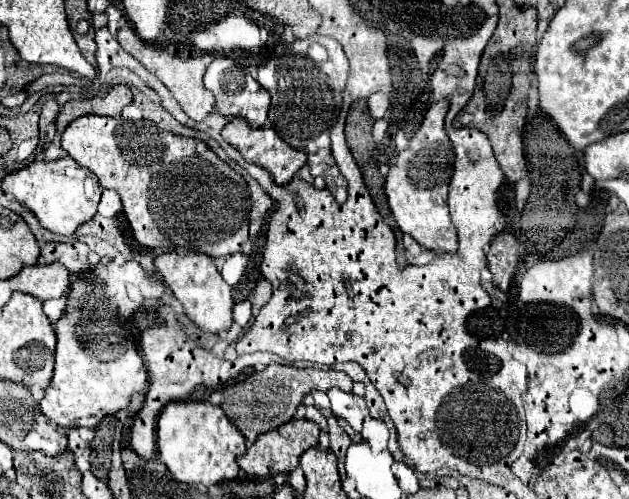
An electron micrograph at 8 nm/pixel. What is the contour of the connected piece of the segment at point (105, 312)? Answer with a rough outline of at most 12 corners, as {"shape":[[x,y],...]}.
{"shape":[[136,261],[74,277],[40,409],[94,429],[146,391],[130,323],[172,293]]}

